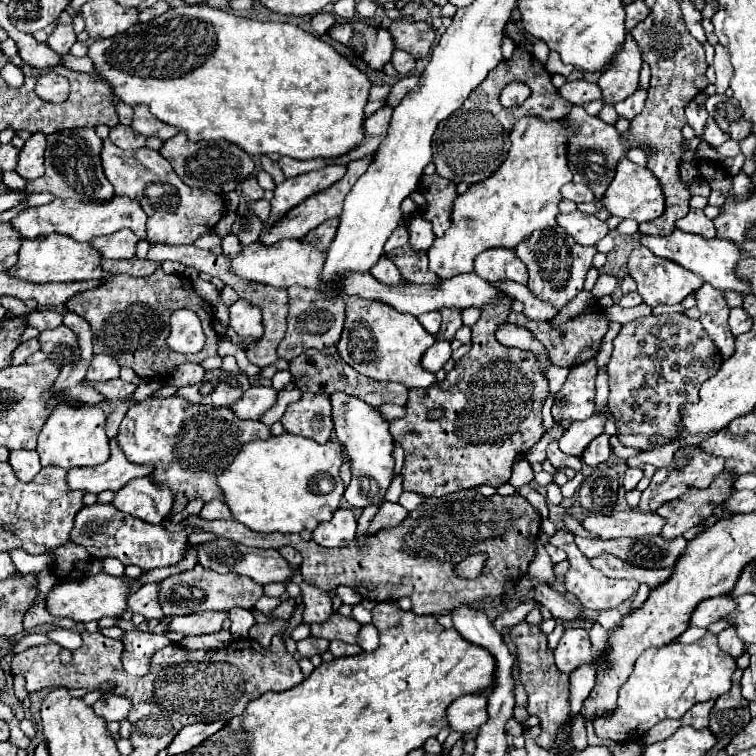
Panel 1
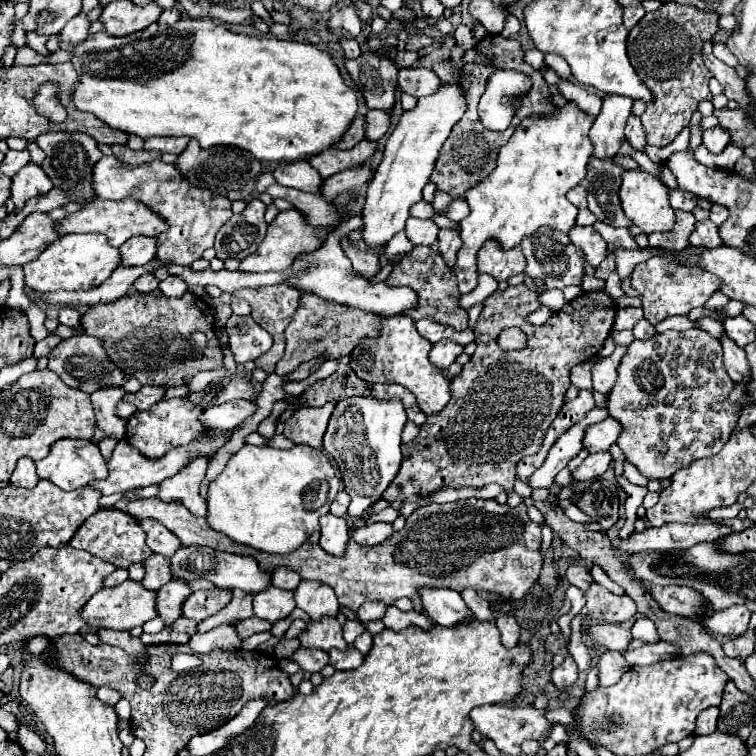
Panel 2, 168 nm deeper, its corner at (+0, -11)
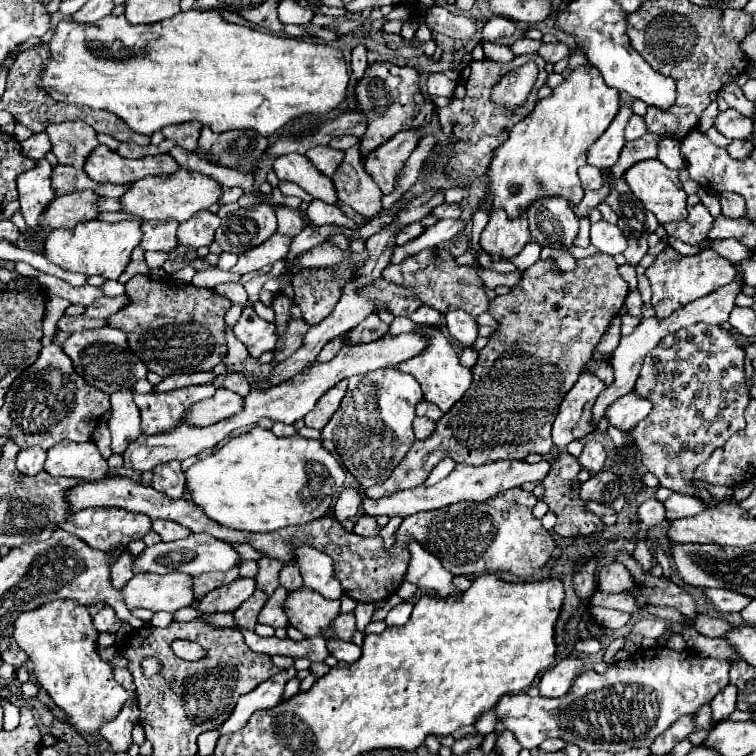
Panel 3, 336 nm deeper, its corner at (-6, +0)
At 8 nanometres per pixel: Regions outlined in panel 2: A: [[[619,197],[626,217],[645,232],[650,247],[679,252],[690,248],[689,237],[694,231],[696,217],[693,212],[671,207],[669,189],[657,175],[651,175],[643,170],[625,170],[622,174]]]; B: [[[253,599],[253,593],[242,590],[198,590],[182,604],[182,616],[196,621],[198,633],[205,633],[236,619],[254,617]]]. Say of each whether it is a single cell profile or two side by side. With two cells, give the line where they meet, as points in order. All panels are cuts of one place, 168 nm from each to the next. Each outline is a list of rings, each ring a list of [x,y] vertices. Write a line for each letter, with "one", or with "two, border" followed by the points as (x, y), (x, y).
A: two, border (676, 210), (674, 212), (675, 222), (669, 230), (651, 232), (647, 235)
B: two, border (232, 590), (231, 598), (224, 607), (198, 624)

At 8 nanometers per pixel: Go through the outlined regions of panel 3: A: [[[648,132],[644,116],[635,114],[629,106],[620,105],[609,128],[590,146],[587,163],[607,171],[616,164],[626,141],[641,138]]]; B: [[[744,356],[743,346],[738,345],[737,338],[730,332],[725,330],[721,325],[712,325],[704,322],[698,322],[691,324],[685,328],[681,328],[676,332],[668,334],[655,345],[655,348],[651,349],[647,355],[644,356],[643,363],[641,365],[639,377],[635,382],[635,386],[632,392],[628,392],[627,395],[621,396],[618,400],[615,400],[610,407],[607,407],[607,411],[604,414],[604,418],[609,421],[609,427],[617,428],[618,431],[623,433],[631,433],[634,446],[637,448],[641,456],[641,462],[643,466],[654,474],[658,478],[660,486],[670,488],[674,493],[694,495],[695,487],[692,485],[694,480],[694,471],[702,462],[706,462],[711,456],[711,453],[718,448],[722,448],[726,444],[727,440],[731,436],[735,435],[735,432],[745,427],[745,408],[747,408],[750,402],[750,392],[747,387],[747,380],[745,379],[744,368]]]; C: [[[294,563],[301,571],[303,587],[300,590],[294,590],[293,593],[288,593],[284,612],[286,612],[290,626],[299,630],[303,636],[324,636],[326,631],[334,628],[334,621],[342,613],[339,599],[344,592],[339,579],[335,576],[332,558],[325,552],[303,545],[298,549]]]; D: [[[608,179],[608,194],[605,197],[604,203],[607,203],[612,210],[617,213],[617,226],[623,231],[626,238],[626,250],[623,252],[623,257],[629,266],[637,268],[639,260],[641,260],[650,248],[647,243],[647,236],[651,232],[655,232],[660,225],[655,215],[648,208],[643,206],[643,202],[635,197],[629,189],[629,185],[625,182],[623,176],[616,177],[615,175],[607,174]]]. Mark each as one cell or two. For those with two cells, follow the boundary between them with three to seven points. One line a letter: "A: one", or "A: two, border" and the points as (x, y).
A: two, border (634, 113), (628, 119), (624, 128), (623, 135), (625, 141)
B: two, border (632, 392), (646, 399), (651, 408), (630, 432)
C: two, border (303, 587), (310, 588), (329, 599), (338, 599)
D: one

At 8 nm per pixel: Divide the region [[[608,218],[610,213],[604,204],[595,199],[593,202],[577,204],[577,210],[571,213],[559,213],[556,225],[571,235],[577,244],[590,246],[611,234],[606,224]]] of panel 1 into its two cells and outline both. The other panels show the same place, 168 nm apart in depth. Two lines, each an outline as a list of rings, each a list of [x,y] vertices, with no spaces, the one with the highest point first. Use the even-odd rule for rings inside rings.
[[[597,199],[593,200],[593,202],[577,204],[577,209],[580,212],[593,214],[593,216],[597,216],[603,222],[610,218],[610,213],[605,209],[604,204],[601,204]]]
[[[579,209],[571,213],[559,213],[556,225],[582,246],[596,245],[605,235],[611,234],[606,222],[591,213],[580,212]]]

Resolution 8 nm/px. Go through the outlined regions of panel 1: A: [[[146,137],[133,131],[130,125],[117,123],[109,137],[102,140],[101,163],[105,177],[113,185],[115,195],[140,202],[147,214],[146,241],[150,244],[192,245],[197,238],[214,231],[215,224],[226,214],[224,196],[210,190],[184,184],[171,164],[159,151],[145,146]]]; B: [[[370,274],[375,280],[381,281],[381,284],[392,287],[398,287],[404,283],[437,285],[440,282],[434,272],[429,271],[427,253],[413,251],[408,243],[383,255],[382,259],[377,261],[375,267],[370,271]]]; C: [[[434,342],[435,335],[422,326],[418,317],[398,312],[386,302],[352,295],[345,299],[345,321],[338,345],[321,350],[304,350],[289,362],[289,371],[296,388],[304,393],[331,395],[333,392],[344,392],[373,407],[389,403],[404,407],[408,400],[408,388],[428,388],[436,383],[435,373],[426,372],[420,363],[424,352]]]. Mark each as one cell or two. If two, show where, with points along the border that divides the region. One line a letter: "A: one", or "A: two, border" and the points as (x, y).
A: two, border (109, 137), (124, 150), (135, 149), (141, 146), (145, 147)
B: two, border (385, 254), (397, 268), (406, 282)
C: two, border (337, 346), (337, 353), (351, 367), (363, 375), (372, 379), (396, 381), (407, 388)

